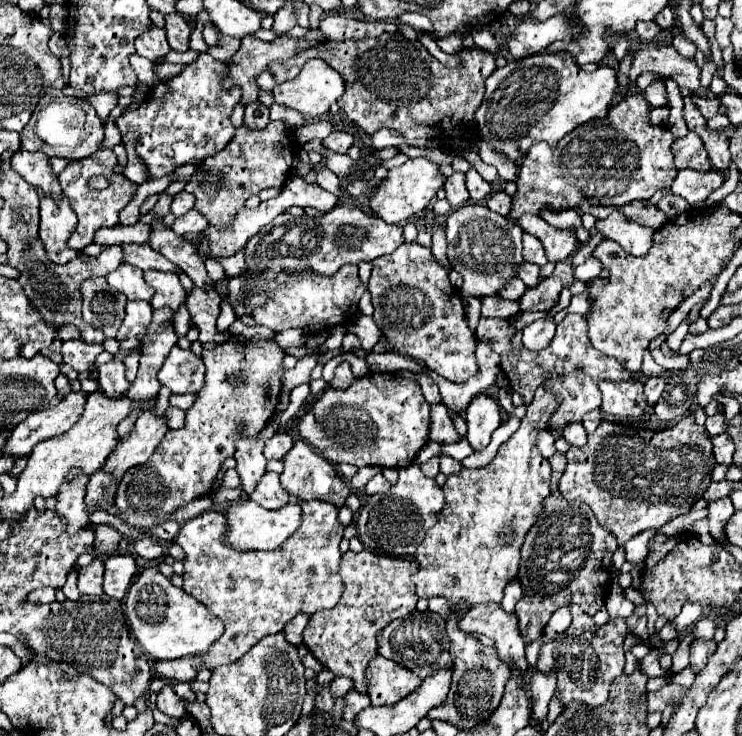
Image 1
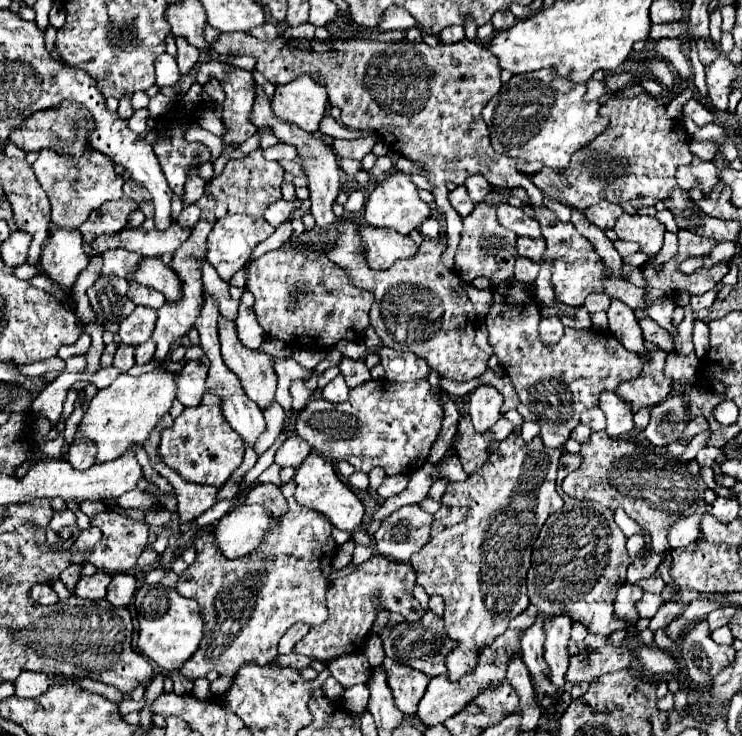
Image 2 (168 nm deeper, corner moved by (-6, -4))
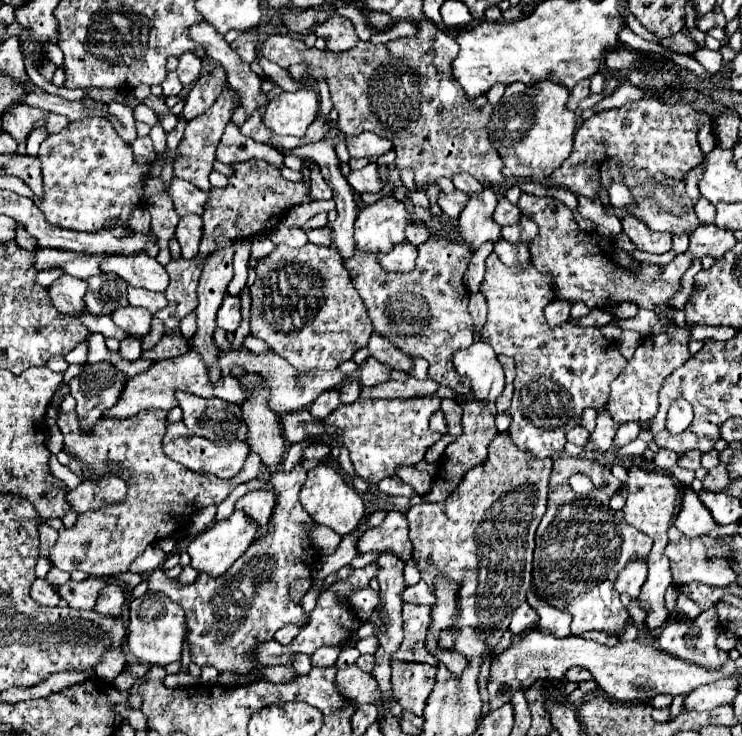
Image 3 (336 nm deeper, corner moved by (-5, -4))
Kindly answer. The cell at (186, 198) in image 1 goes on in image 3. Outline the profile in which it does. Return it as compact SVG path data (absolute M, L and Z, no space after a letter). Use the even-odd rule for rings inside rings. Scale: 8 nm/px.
M188 214L180 218L178 228L176 228L176 240L180 242L184 258L196 256L200 236L202 236L202 218L198 214Z

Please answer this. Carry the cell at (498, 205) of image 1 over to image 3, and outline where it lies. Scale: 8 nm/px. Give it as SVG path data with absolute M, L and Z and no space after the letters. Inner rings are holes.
M506 198L498 200L496 212L494 212L496 224L500 224L500 226L516 226L516 224L520 224L520 218L522 218L522 212L518 210L518 206L510 204Z

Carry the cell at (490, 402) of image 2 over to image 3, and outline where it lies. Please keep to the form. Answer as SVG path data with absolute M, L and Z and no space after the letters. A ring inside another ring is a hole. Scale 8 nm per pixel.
M478 340L470 348L456 352L454 364L462 364L462 374L470 378L476 400L494 402L502 394L504 372L496 352L488 344Z

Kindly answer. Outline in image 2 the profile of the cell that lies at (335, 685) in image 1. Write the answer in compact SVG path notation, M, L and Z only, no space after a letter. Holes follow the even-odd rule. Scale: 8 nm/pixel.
M355 684L355 686L347 688L345 694L343 694L343 706L349 712L363 714L367 710L367 700L369 700L369 688L367 688L367 684Z

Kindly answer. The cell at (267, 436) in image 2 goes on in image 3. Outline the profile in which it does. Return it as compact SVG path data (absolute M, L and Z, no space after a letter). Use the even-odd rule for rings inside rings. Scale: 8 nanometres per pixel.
M156 410L142 412L132 420L102 418L90 436L84 436L84 432L80 430L76 412L72 414L60 412L58 428L64 434L64 450L88 462L92 466L92 478L98 478L108 472L118 474L116 468L112 470L106 468L106 460L110 460L114 466L122 464L128 470L132 470L120 474L128 482L128 496L122 504L82 512L72 528L60 532L56 544L50 550L50 560L56 568L66 572L82 570L98 578L128 572L130 564L150 544L158 542L164 536L174 534L174 530L180 528L184 520L188 520L188 516L194 514L196 510L206 508L210 504L220 504L238 484L256 478L262 468L262 458L256 456L256 452L250 452L244 468L234 478L228 480L188 470L164 454L163 437L166 433L166 420L162 412Z

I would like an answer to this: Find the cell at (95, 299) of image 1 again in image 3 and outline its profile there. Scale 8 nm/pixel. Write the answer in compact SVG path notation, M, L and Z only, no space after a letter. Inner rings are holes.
M100 272L88 278L86 282L88 282L88 290L84 296L84 304L90 314L110 316L118 308L128 306L128 300L124 300L124 292L128 284L120 280L120 276L112 272Z

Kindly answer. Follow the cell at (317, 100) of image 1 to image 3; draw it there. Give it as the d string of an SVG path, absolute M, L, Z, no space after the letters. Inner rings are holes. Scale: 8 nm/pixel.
M300 88L296 92L282 92L280 96L272 98L266 114L264 124L282 136L298 136L306 134L306 128L318 114L318 94L314 88Z

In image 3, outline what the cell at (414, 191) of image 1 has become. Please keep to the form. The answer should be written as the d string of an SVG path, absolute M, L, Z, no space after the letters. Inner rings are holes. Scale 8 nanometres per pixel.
M384 196L360 210L354 224L354 240L364 252L390 252L394 244L406 240L410 222L412 214L406 210L406 204L394 196Z

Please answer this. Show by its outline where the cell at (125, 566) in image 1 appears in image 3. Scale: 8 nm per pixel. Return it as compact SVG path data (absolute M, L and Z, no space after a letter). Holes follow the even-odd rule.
M108 582L102 590L100 590L100 596L98 596L98 602L96 602L96 610L100 614L110 614L110 616L120 616L122 614L122 608L124 608L124 602L126 602L126 592L122 586L118 586L116 582Z

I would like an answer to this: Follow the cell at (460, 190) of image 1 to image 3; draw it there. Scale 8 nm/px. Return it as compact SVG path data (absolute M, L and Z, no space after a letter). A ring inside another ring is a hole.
M456 190L454 194L440 194L438 204L444 210L444 214L448 214L450 218L458 218L460 212L462 212L462 208L468 204L468 198L470 198L468 194Z

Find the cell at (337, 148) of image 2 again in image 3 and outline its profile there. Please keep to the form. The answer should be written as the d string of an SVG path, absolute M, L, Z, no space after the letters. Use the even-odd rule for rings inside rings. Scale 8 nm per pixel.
M364 132L358 136L346 138L346 146L350 152L350 158L376 158L388 150L392 150L392 142L388 138L382 138L374 132Z

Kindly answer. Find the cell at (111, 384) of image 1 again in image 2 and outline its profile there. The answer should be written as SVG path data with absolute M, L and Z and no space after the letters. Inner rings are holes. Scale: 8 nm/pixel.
M119 344L113 358L113 366L121 372L127 372L131 366L135 366L135 348L129 348L127 344Z

